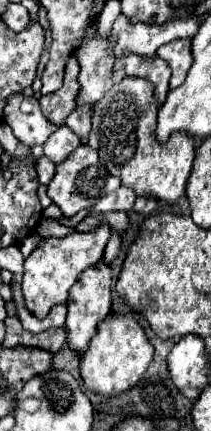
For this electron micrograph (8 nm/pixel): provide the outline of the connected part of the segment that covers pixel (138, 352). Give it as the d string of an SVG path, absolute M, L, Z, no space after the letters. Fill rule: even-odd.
M109 315L101 321L97 335L89 343L87 351L81 357L81 377L89 391L103 397L119 397L125 391L131 391L145 375L147 367L153 361L153 345L147 341L143 327L135 321L133 315Z

